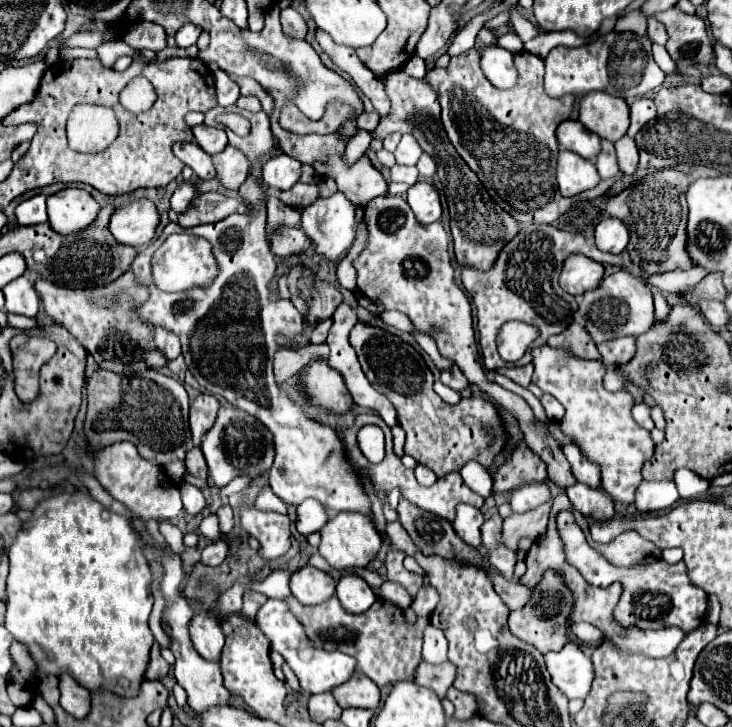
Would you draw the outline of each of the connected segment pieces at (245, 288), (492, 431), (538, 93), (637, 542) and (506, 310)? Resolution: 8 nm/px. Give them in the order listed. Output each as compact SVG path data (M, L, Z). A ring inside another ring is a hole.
M248 177L240 187L240 195L248 201L252 215L230 215L218 223L198 225L198 227L186 231L186 233L194 233L198 237L204 237L206 241L212 243L212 255L216 255L216 261L220 265L220 273L216 275L212 285L188 289L182 293L166 293L162 289L156 289L156 285L152 285L152 267L150 267L152 253L162 245L162 241L170 233L184 233L184 229L176 223L168 223L164 233L136 255L136 259L132 263L132 271L142 283L146 283L150 287L150 299L140 307L140 317L144 321L148 321L152 327L162 325L164 329L168 329L180 337L182 355L186 359L188 371L194 375L194 379L202 387L206 387L210 393L214 393L218 397L224 397L234 407L248 411L250 415L254 415L258 421L262 421L274 433L276 459L274 459L274 465L272 465L268 475L270 475L270 487L276 495L280 495L280 499L284 499L286 503L298 505L306 497L314 497L328 509L360 511L360 513L370 517L370 501L368 501L364 489L358 487L356 473L352 471L352 467L344 459L342 443L340 443L336 431L332 431L332 427L324 425L322 421L308 417L304 413L304 409L294 401L294 397L290 397L290 393L286 389L282 389L282 385L278 385L274 379L274 371L272 371L274 353L280 349L294 349L296 347L294 339L302 331L302 315L298 313L298 309L290 301L284 301L284 299L272 301L270 299L270 295L274 293L270 287L270 281L276 277L276 257L270 251L268 241L266 241L266 195L264 195L264 189L252 177ZM278 335L286 337L284 347L278 345L278 341L276 341Z
M358 323L350 333L350 345L358 353L362 371L372 387L394 403L398 425L406 431L404 451L408 455L420 465L430 467L438 477L444 477L450 471L460 471L468 461L478 461L486 469L494 465L494 459L506 447L508 431L492 401L470 397L462 399L456 407L448 407L448 403L434 393L434 377L422 355L402 339L398 341L398 337L386 329Z
M470 49L452 57L448 69L434 67L424 77L442 105L442 125L448 139L478 175L490 197L520 225L554 223L570 203L570 199L560 195L556 185L558 141L554 131L568 119L574 95L552 99L544 93L544 61L536 55L516 53L514 61L520 79L508 91L492 87L476 61L476 49Z
M584 525L582 531L584 531L588 543L596 551L600 551L616 567L632 567L636 563L644 563L644 561L650 561L650 559L660 559L660 553L662 553L654 543L646 541L644 537L640 537L636 531L626 531L626 533L618 535L608 545L592 541L588 525Z
M524 225L520 233L498 253L492 269L480 271L472 267L462 267L462 285L470 293L478 309L480 347L482 347L482 361L486 369L496 371L502 367L516 365L516 363L502 361L496 347L496 335L506 321L516 319L516 321L536 325L540 329L536 347L546 345L550 335L564 333L564 329L574 321L572 315L578 311L578 303L574 295L566 293L558 285L562 265L572 253L582 253L602 265L618 265L618 267L624 265L622 255L602 253L596 245L588 243L580 233L566 233L552 225Z

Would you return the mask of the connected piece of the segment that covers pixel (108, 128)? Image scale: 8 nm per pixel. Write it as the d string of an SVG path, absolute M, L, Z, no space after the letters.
M78 105L68 117L68 143L80 153L100 153L118 135L118 121L112 109Z

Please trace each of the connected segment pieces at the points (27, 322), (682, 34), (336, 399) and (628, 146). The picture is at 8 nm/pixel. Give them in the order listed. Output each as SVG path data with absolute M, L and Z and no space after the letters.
M6 313L6 317L8 317L10 327L18 327L18 329L36 327L36 319L30 319L30 317L24 317L24 315L14 315L14 313Z
M670 7L654 17L668 29L670 39L666 43L666 51L676 63L682 59L698 65L714 63L714 49L706 31L706 23L700 17L686 15L678 7Z
M312 361L302 379L314 399L314 405L322 405L324 409L330 409L334 413L342 413L354 407L354 401L344 387L342 375L330 369L324 361Z
M624 135L616 143L616 155L618 155L618 165L624 175L632 175L638 167L638 149L634 145L634 139Z

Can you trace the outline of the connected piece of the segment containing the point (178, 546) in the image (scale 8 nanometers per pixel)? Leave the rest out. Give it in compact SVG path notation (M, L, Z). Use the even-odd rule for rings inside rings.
M162 521L162 523L160 523L160 533L164 535L168 547L170 547L174 553L178 553L178 555L184 553L184 549L186 549L186 545L184 545L184 541L182 541L184 535L182 535L182 531L180 531L176 525L172 525L172 523L168 523L168 521Z

